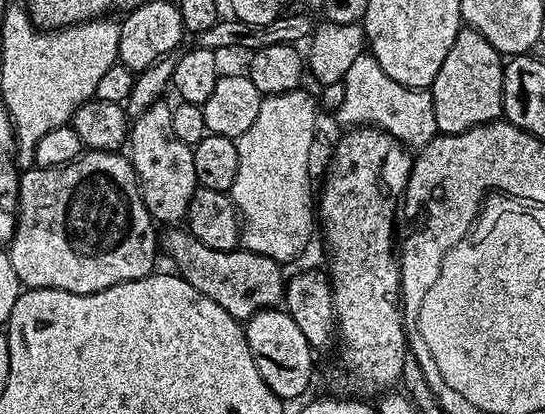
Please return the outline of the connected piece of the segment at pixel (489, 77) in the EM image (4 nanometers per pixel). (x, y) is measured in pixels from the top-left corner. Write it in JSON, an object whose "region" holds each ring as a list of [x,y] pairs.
{"region":[[[468,27],[460,29],[455,35],[455,43],[451,43],[451,51],[447,51],[437,68],[437,74],[431,79],[438,134],[465,133],[489,121],[498,120],[503,113],[501,92],[504,74],[503,57],[495,47],[479,31]]]}

